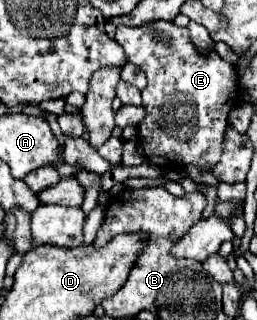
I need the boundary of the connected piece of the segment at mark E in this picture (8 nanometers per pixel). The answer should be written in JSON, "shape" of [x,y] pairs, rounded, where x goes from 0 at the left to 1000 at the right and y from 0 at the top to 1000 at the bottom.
{"shape":[[[615,63],[591,75],[560,75],[560,88],[451,88],[451,131],[482,150],[498,194],[537,200],[576,238],[576,269],[553,288],[568,369],[537,388],[537,438],[560,463],[568,500],[623,525],[693,525],[747,513],[786,538],[825,531],[864,481],[864,438],[887,400],[903,319],[918,325],[926,313],[911,206],[872,194],[840,163],[778,169],[732,119],[732,88],[700,88],[677,69]]]}

